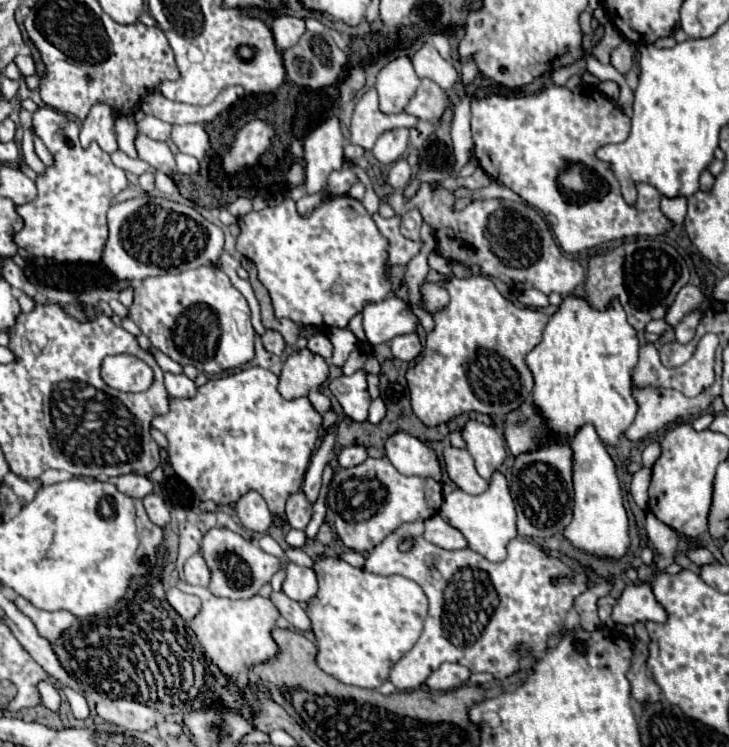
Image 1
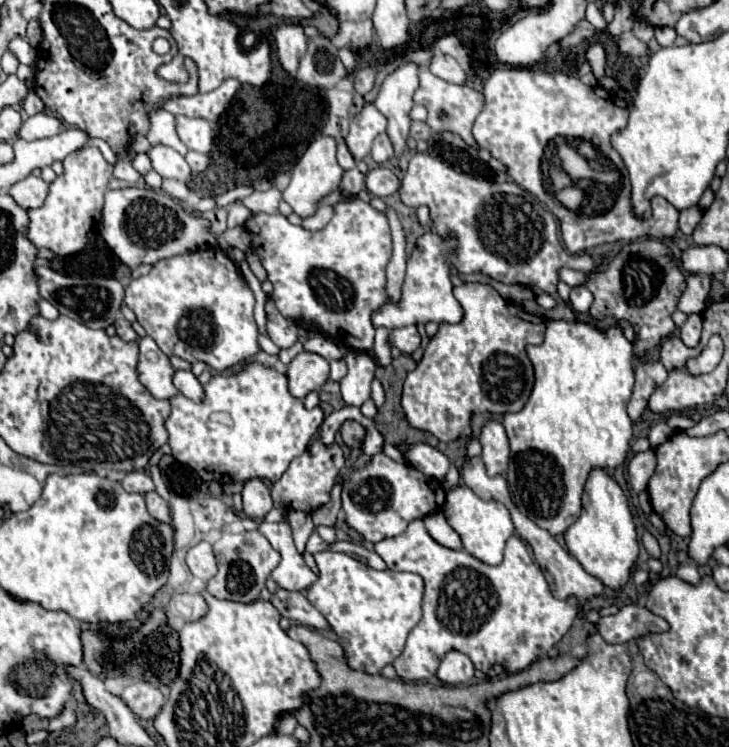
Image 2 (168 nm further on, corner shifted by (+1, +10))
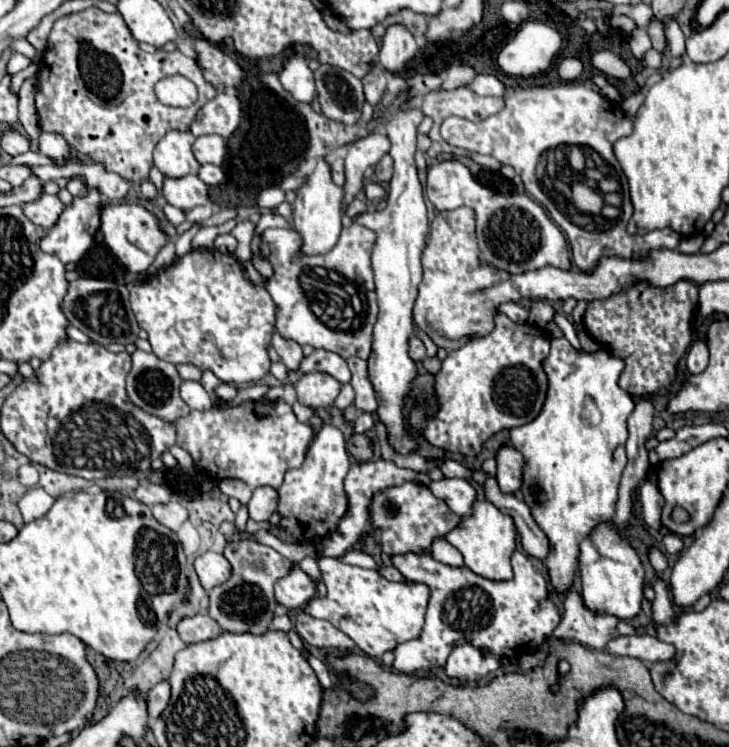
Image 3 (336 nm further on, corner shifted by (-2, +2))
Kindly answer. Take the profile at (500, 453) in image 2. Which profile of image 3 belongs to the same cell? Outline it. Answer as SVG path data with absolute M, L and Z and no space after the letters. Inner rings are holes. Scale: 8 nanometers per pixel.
M512 446L500 448L498 456L498 486L504 494L514 494L522 486L522 470L524 470L524 456L514 450Z

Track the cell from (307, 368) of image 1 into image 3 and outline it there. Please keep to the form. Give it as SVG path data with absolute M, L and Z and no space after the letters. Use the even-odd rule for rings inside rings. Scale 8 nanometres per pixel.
M320 372L302 374L294 388L298 392L298 402L312 410L332 406L336 396L340 394L340 382L336 382L328 374L320 374Z

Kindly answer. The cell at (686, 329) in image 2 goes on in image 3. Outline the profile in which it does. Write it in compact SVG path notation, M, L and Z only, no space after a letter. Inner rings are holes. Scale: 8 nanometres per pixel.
M696 340L686 356L686 368L690 374L700 374L708 366L708 348L702 340Z

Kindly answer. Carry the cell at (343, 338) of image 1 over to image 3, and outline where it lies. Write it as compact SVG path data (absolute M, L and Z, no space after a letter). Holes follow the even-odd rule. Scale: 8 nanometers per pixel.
M344 384L342 390L340 390L340 396L338 396L336 402L334 402L334 406L336 406L338 410L346 410L352 402L354 402L354 390L352 390L350 384Z

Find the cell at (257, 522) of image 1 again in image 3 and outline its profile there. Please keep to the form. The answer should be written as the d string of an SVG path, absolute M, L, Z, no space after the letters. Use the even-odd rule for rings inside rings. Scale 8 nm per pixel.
M270 486L256 488L250 502L248 502L250 518L256 522L268 520L276 512L276 508L278 508L278 492Z

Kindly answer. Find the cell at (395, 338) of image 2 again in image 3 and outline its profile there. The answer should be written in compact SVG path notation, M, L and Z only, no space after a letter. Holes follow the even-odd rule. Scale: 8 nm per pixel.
M418 336L410 338L410 358L414 362L422 362L426 358L426 348L424 348L424 344L422 344L422 340Z

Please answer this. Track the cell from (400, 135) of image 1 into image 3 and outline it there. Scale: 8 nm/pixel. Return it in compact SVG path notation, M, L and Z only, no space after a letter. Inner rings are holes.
M388 154L378 162L378 166L376 166L376 178L378 178L380 184L382 182L390 182L390 178L392 178L392 158Z

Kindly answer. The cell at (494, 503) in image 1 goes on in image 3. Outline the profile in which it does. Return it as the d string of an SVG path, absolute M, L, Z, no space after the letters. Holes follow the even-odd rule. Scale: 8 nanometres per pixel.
M478 500L474 504L474 512L460 520L460 524L446 536L446 540L464 556L466 568L470 568L474 574L502 582L512 580L512 566L510 556L516 550L516 526L510 516L502 514L492 502Z

